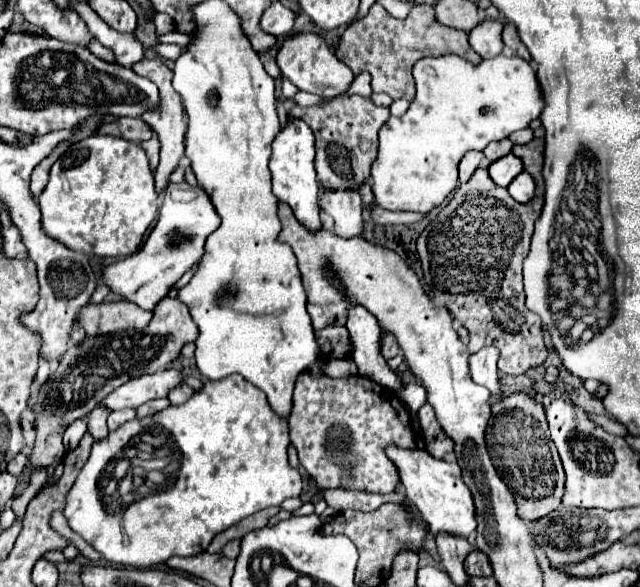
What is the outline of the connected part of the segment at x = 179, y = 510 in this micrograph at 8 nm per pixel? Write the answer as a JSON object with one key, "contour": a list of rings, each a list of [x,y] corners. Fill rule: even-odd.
{"contour":[[[231,374],[215,382],[207,380],[203,384],[203,390],[193,394],[185,404],[169,406],[145,420],[135,418],[109,432],[107,438],[95,440],[87,462],[83,464],[75,484],[67,492],[63,516],[67,518],[67,524],[73,532],[77,532],[87,544],[101,552],[107,562],[113,564],[149,568],[167,562],[171,556],[197,556],[205,552],[211,540],[229,526],[263,508],[279,506],[283,500],[301,494],[301,474],[287,462],[289,442],[289,420],[271,410],[265,394],[259,388],[255,388],[239,374]],[[143,440],[163,440],[169,444],[169,450],[177,452],[179,478],[175,480],[173,488],[159,492],[159,496],[145,496],[137,502],[131,500],[129,504],[123,504],[123,496],[119,496],[119,480],[113,474],[115,464],[123,458],[123,452],[131,448],[137,450],[137,444],[141,444]]]}

